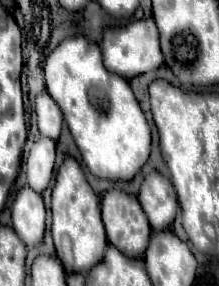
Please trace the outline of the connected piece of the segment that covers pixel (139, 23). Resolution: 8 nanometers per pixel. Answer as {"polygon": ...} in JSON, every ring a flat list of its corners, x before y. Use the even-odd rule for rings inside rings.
{"polygon":[[141,18,133,20,127,26,107,26,103,30,103,40,101,40,101,52,103,52,103,62,105,68,113,74,119,74,123,78,133,78,137,74,155,70,163,64,163,52,161,52,161,42,159,42,159,30,157,24,151,18]]}

